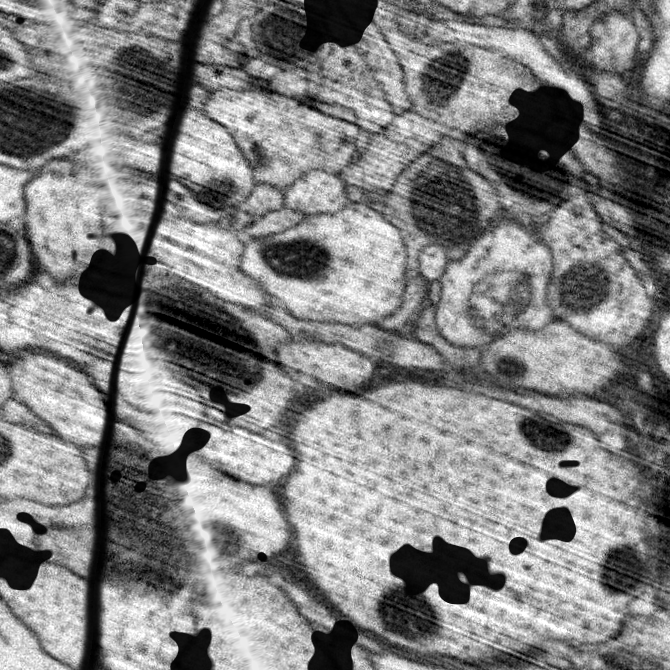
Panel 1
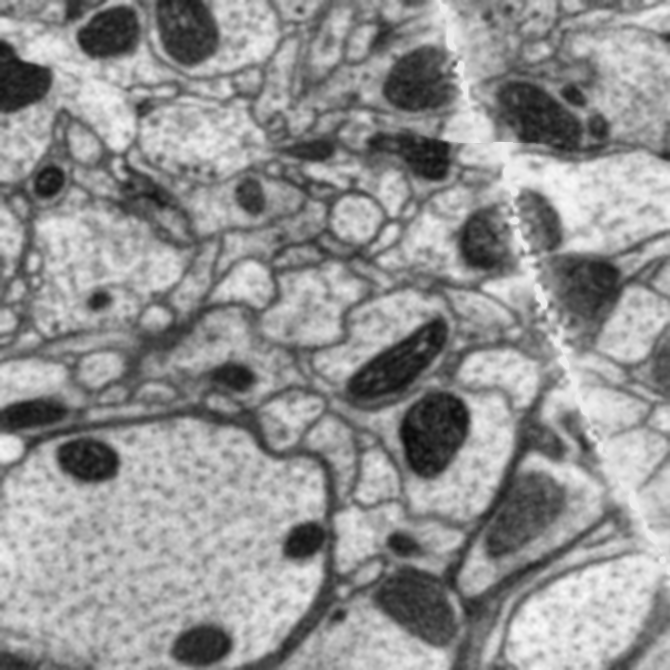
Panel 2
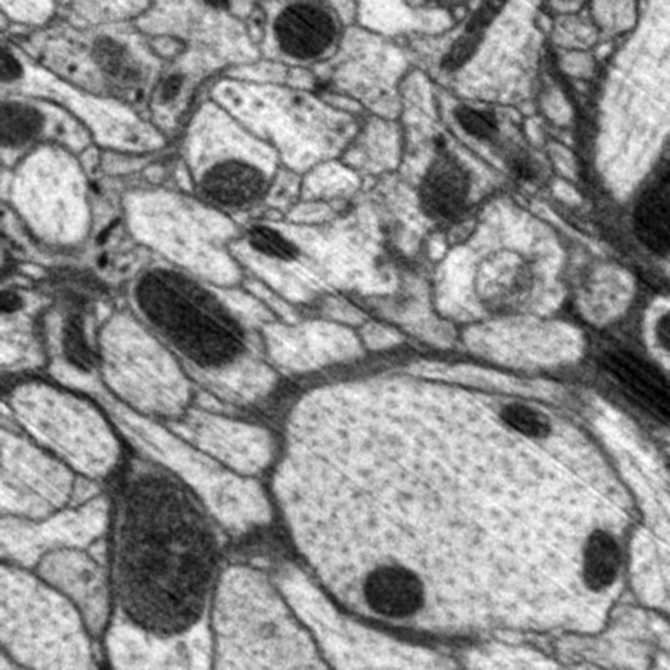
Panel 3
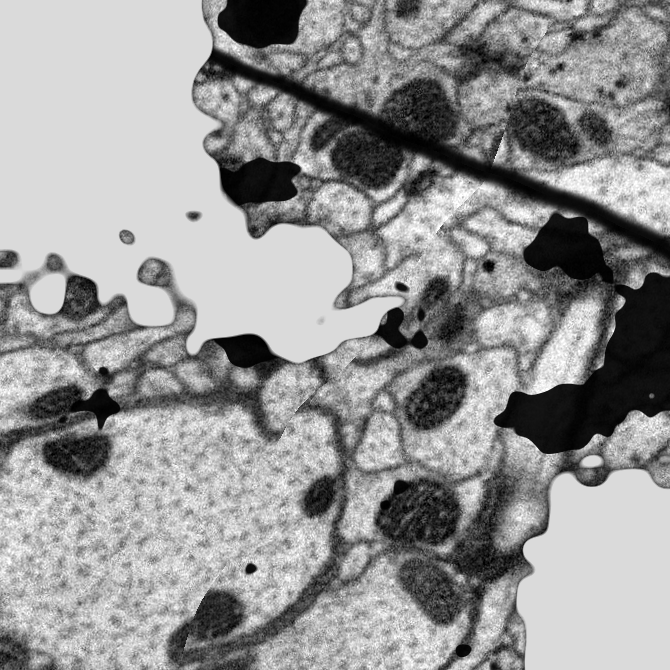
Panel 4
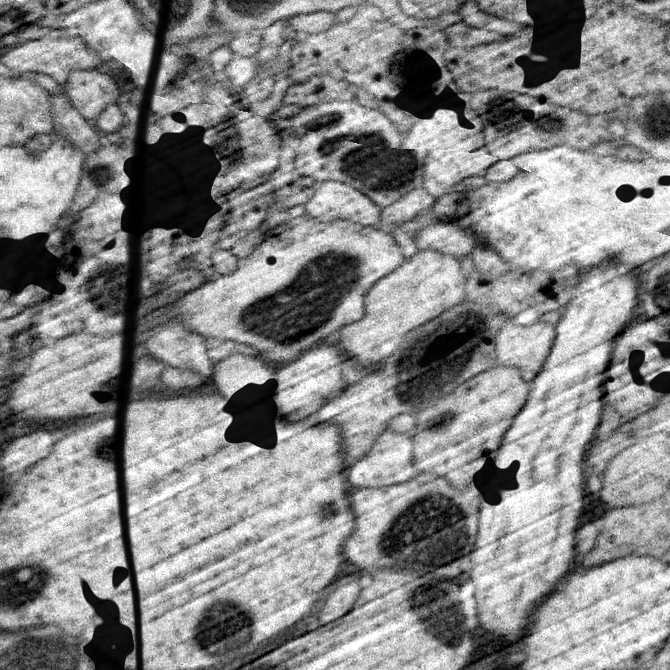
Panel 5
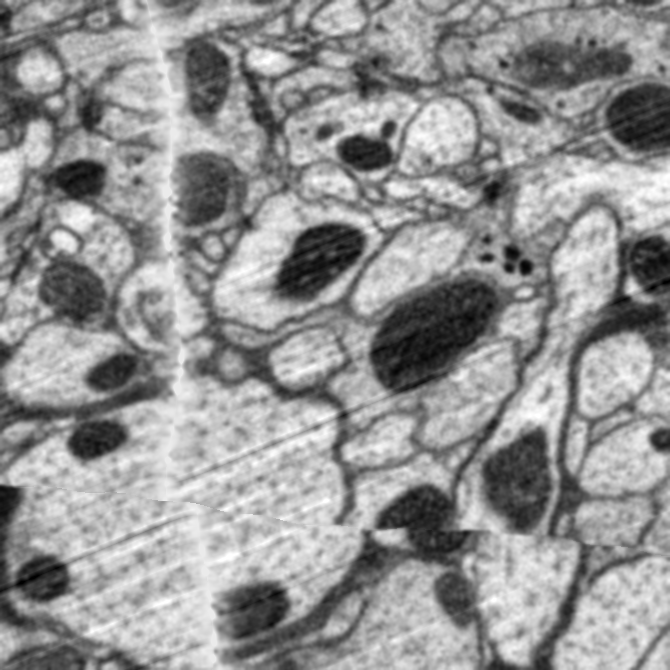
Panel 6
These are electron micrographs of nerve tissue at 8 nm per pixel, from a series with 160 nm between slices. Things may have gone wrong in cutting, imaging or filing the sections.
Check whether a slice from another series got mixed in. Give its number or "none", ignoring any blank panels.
none

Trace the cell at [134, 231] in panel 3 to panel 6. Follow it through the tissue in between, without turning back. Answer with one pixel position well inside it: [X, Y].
[418, 253]

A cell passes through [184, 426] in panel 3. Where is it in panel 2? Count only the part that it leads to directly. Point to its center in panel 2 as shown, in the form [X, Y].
[378, 481]

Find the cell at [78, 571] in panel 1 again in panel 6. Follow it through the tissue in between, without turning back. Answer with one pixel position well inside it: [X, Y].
[599, 526]

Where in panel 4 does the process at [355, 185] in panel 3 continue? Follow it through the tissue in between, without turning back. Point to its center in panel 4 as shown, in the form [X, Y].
[334, 210]

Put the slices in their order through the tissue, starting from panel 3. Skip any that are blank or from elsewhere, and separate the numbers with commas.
3, 1, 6, 5, 4, 2

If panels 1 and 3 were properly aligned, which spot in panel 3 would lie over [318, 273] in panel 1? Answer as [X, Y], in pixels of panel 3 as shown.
[330, 267]

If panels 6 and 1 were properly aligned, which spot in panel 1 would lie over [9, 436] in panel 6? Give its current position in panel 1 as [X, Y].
[643, 437]

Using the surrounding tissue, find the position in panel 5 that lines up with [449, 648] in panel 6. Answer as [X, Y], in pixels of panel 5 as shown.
[438, 659]

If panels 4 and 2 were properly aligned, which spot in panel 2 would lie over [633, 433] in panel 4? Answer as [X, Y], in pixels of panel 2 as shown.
[629, 452]

